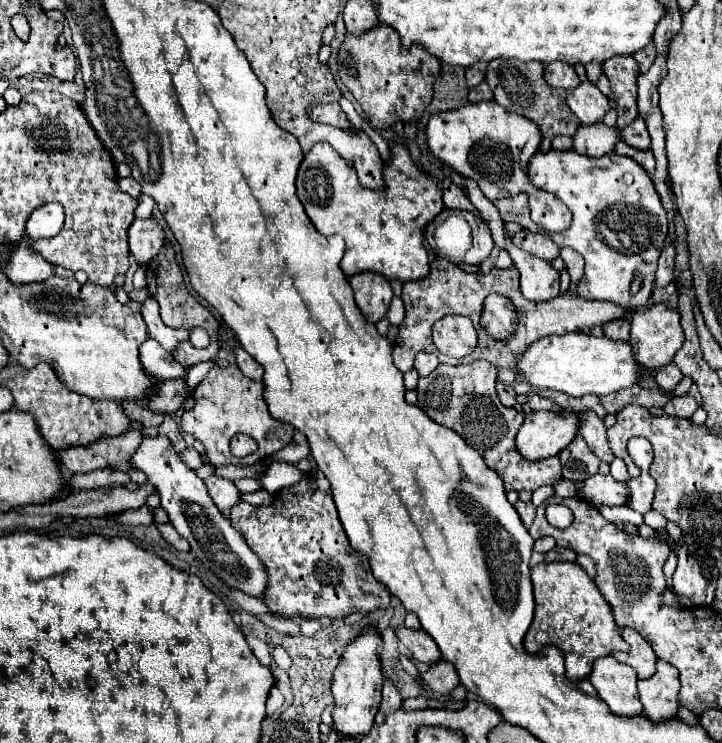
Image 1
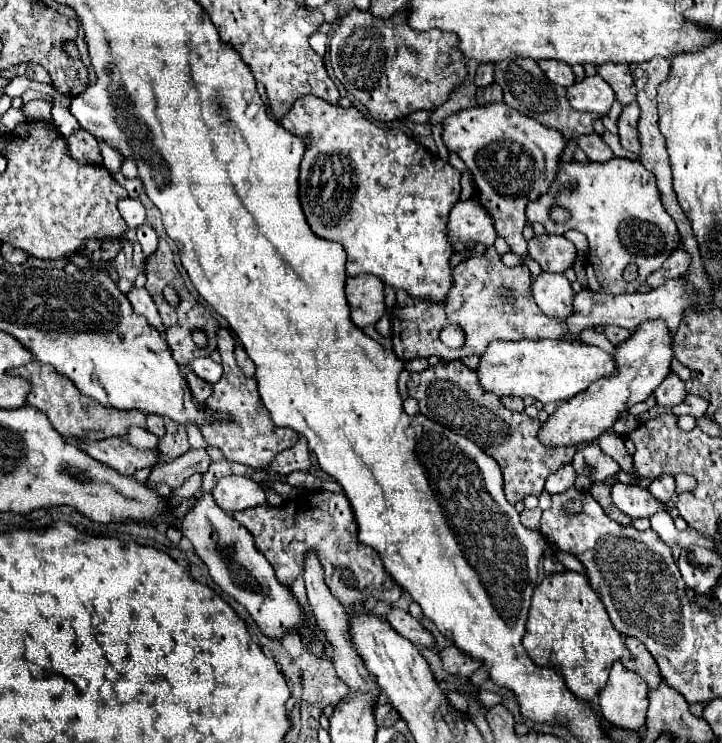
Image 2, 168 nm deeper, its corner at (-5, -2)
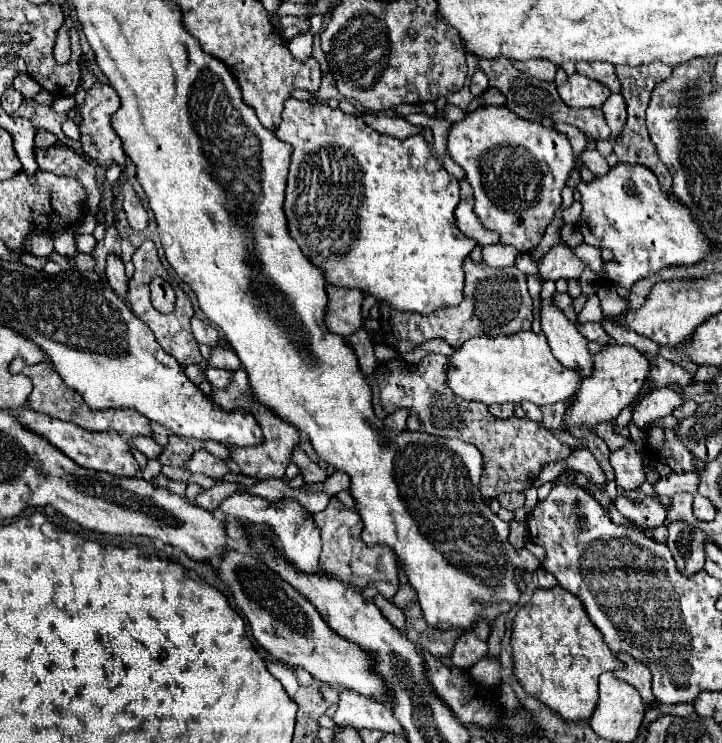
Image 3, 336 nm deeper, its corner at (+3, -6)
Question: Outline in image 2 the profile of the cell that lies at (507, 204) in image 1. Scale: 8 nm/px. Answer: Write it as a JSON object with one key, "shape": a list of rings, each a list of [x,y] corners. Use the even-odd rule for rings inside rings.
{"shape":[[[614,157],[606,163],[562,163],[550,191],[528,205],[526,219],[530,223],[542,223],[550,235],[564,235],[566,229],[584,233],[590,241],[590,257],[586,267],[588,289],[604,291],[608,295],[636,293],[646,277],[660,269],[668,255],[680,245],[676,223],[660,201],[656,177],[644,169],[640,161],[626,157]],[[572,181],[578,185],[572,187]],[[556,205],[570,211],[572,219],[568,223],[552,221],[550,209]],[[628,263],[638,265],[638,277],[630,283],[622,277]]]}

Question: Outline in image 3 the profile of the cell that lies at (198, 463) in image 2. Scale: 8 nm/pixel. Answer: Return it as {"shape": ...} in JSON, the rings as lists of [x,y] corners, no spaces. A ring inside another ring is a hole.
{"shape":[[[204,449],[196,451],[192,455],[192,459],[184,465],[184,469],[188,473],[202,473],[202,475],[208,475],[208,477],[214,477],[214,479],[220,479],[228,471],[228,467],[226,467],[226,463],[222,459],[210,455]]]}

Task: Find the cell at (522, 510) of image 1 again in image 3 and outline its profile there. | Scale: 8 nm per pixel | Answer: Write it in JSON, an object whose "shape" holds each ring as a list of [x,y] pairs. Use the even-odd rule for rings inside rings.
{"shape":[[[510,521],[510,543],[514,547],[524,547],[526,543],[526,525],[520,521]]]}

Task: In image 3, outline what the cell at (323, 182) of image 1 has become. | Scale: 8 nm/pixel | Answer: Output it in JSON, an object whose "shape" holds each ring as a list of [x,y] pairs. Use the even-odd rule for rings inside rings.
{"shape":[[[288,99],[284,103],[282,111],[282,121],[276,129],[276,135],[290,143],[294,147],[292,153],[292,163],[290,163],[290,173],[288,173],[288,187],[286,187],[286,203],[284,203],[284,213],[288,217],[288,229],[290,235],[296,239],[300,249],[308,259],[312,259],[314,265],[318,265],[326,273],[326,281],[330,285],[338,287],[348,287],[348,289],[362,289],[370,295],[374,295],[380,301],[388,301],[400,311],[414,311],[422,315],[430,315],[432,311],[438,311],[440,307],[452,307],[462,301],[462,287],[464,287],[464,271],[462,263],[470,255],[472,247],[476,241],[464,237],[454,219],[454,209],[460,201],[460,189],[456,177],[452,177],[440,159],[434,157],[430,147],[426,145],[422,135],[406,137],[406,139],[394,139],[388,135],[382,135],[368,127],[362,117],[346,115],[340,109],[330,109],[326,103],[308,103],[308,101],[298,101],[298,99]]]}

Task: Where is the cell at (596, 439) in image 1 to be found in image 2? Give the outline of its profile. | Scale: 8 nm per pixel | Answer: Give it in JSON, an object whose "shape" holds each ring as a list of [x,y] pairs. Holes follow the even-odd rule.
{"shape":[[[604,433],[598,437],[598,445],[606,455],[610,455],[620,465],[620,469],[624,473],[628,473],[632,479],[638,479],[638,473],[632,463],[632,455],[626,451],[624,441],[620,437],[616,437],[614,433]]]}

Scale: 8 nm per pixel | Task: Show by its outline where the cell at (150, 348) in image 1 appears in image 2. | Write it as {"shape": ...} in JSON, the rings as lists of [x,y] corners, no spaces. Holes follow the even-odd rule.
{"shape":[[[198,357],[192,363],[188,363],[188,367],[200,377],[204,377],[208,383],[216,383],[216,379],[222,377],[222,365],[214,363],[210,357]]]}

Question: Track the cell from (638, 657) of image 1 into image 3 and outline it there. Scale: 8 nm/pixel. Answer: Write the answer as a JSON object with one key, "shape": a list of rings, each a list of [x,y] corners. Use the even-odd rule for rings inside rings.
{"shape":[[[620,651],[616,657],[624,663],[624,669],[616,669],[614,675],[616,675],[618,679],[628,681],[630,685],[634,685],[634,687],[640,691],[644,703],[652,703],[652,701],[654,701],[654,695],[652,695],[652,687],[650,687],[650,683],[652,683],[652,673],[650,673],[650,669],[648,669],[644,663],[632,659],[632,657],[630,657],[628,653],[624,653],[624,651]]]}

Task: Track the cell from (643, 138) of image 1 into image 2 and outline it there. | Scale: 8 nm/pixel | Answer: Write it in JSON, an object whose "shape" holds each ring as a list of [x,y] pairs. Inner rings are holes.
{"shape":[[[630,103],[622,107],[622,113],[618,117],[618,137],[620,137],[620,145],[626,151],[640,151],[640,143],[638,143],[638,103]]]}

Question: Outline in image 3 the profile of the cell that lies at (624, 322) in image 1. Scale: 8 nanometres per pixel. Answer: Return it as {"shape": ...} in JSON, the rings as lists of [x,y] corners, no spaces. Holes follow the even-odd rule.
{"shape":[[[582,323],[582,325],[578,325],[578,329],[588,341],[596,341],[602,347],[608,345],[608,341],[610,341],[610,335],[604,331],[604,327],[600,323]]]}

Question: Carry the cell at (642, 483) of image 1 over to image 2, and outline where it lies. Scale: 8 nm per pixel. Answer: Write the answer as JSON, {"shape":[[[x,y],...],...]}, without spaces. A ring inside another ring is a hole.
{"shape":[[[660,475],[650,483],[648,491],[652,491],[652,495],[656,495],[656,499],[660,499],[662,503],[668,503],[676,493],[676,481],[672,475]]]}

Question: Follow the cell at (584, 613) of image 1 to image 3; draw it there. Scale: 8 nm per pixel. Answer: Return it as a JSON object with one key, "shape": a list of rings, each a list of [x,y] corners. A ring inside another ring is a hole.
{"shape":[[[562,587],[554,589],[536,589],[532,595],[532,601],[514,617],[512,623],[512,657],[514,657],[514,675],[520,679],[526,693],[540,699],[546,707],[556,711],[560,717],[568,721],[580,721],[588,719],[596,707],[598,701],[598,677],[604,671],[620,669],[620,659],[608,649],[604,643],[598,627],[588,619],[588,613],[584,611],[584,605],[576,595],[568,595]]]}

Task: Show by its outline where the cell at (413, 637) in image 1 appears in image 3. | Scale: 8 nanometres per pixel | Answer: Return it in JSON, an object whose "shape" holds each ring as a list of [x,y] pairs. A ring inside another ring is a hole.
{"shape":[[[376,595],[376,597],[374,597],[374,605],[384,613],[384,617],[386,617],[398,631],[404,631],[404,627],[406,627],[406,617],[402,615],[402,611],[400,611],[392,601]]]}

